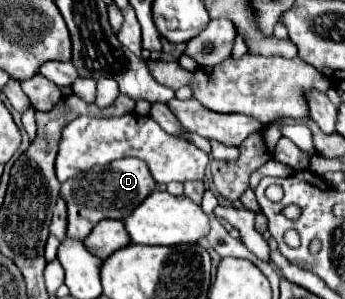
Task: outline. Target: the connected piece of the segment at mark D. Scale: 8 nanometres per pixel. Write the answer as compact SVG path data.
M119 159L107 167L91 169L91 171L85 171L85 173L79 173L79 175L67 179L65 183L61 183L61 197L67 203L67 237L83 241L101 219L125 219L127 215L133 213L131 209L141 205L141 201L153 189L155 189L155 181L153 181L147 165L141 159Z

